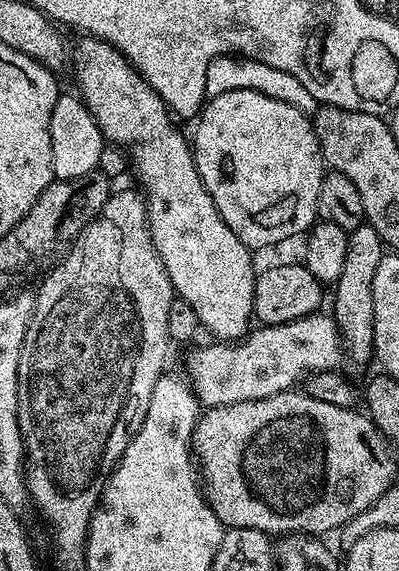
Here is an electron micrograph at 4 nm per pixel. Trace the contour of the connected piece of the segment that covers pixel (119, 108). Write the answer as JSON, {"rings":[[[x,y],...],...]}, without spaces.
{"rings":[[[88,35],[82,36],[80,40],[77,50],[74,48],[71,53],[71,65],[72,68],[77,68],[77,85],[81,88],[79,96],[91,111],[106,142],[127,151],[131,173],[133,169],[138,183],[149,192],[144,202],[150,239],[165,265],[166,273],[173,284],[174,294],[191,305],[191,311],[195,311],[195,315],[199,317],[201,329],[214,333],[217,336],[214,338],[218,342],[240,341],[250,332],[249,321],[254,320],[254,254],[248,245],[238,239],[235,231],[227,227],[227,223],[219,215],[207,187],[201,182],[197,164],[193,162],[190,138],[186,134],[184,137],[177,130],[178,122],[171,116],[163,98],[137,74],[137,70],[118,49],[111,47],[106,41],[99,41],[96,37]]]}

